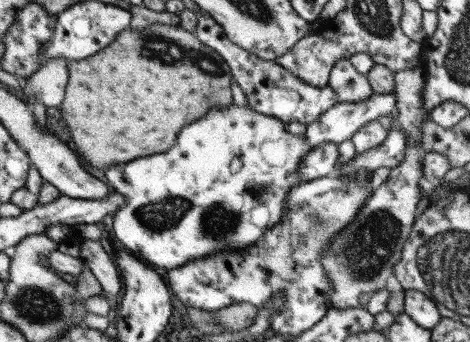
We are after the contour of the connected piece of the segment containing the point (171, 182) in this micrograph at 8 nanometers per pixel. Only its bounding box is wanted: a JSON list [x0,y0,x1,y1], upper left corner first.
[104,91,396,271]

